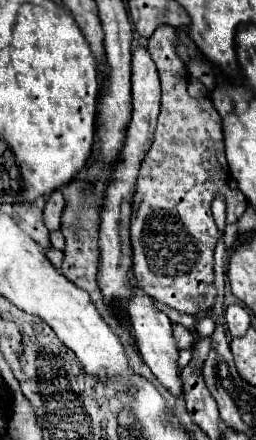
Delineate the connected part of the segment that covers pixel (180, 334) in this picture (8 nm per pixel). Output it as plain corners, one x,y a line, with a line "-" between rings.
173,324
173,336
175,336
175,344
183,350
183,348
191,348
191,330
187,330
181,324

